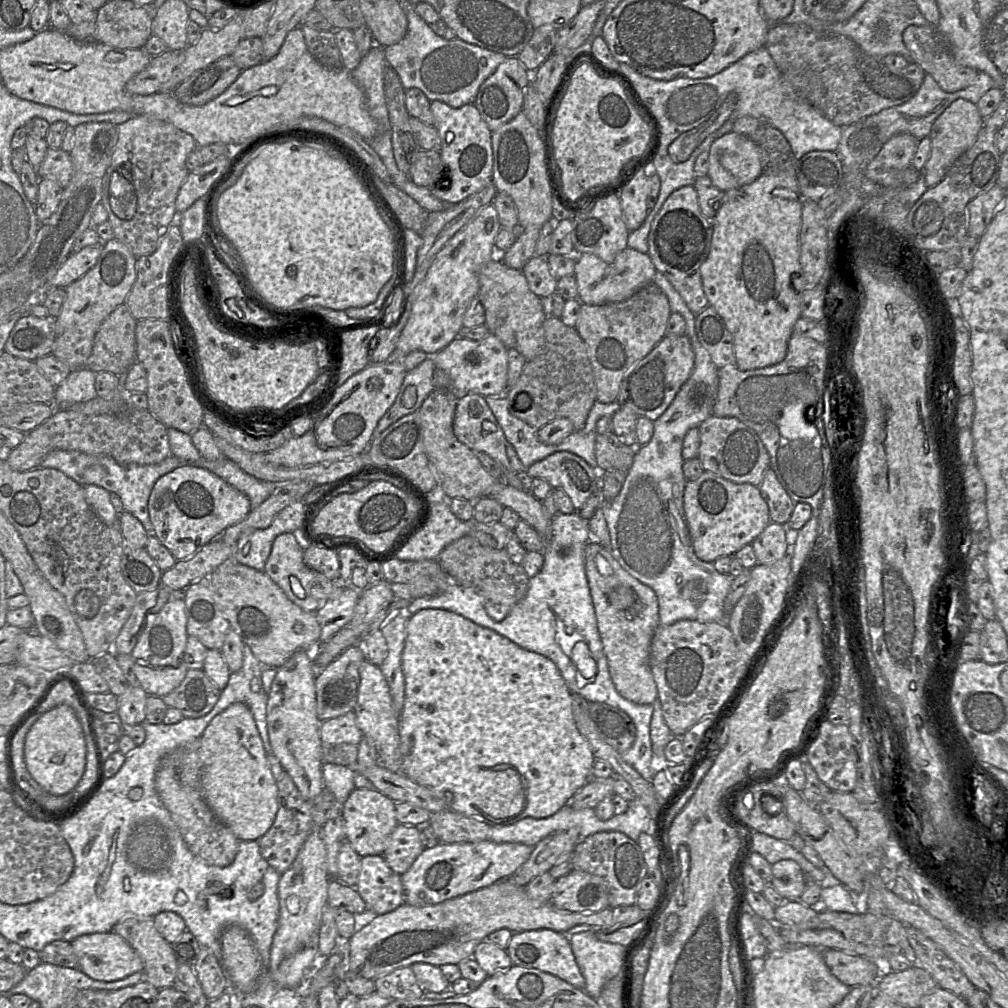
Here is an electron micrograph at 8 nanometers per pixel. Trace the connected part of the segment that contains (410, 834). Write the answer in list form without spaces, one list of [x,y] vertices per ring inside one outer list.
[[[398,823],[389,836],[383,857],[390,868],[402,875],[426,848],[421,827]]]

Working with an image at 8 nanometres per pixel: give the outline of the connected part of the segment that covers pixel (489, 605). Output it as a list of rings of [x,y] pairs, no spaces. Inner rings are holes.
[[[470,535],[446,546],[436,560],[453,583],[471,588],[483,598],[487,614],[495,621],[503,620],[527,593],[529,577],[523,567],[512,562],[505,549],[484,547]]]

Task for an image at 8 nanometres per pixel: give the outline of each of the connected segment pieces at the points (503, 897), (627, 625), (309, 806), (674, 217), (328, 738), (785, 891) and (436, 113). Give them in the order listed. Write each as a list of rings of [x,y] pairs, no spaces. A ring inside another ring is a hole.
[[[502,879],[438,904],[413,906],[404,903],[390,912],[377,915],[348,940],[349,968],[364,978],[375,980],[416,962],[435,966],[458,964],[473,957],[477,945],[490,933],[502,928],[511,932],[550,929],[568,937],[569,930],[580,924],[610,926],[612,908],[593,913],[560,910],[551,902],[530,898],[525,886],[515,885],[511,879]]]
[[[600,543],[586,544],[585,571],[609,673],[617,692],[635,704],[653,704],[658,690],[649,663],[650,645],[660,625],[655,592],[624,570],[609,548]]]
[[[285,770],[277,780],[277,788],[278,810],[275,820],[258,842],[263,858],[269,866],[282,874],[292,865],[306,838],[313,830],[322,829],[329,819],[342,816],[343,804],[338,802],[334,794],[326,788],[316,797],[305,799]]]
[[[687,185],[670,194],[655,216],[648,235],[648,255],[656,270],[665,275],[694,314],[709,305],[700,267],[709,254],[712,233],[712,222],[701,213],[695,187]]]
[[[354,711],[323,721],[319,731],[322,743],[330,745],[342,743],[358,745],[364,735],[357,725]]]
[[[783,859],[772,865],[772,886],[787,900],[799,900],[806,888],[806,876],[799,864]]]
[[[431,101],[431,111],[434,117],[434,127],[437,129],[441,139],[441,162],[439,165],[439,187],[433,187],[432,193],[439,199],[450,204],[457,204],[474,193],[482,190],[492,182],[493,171],[493,149],[492,131],[482,118],[475,104],[465,104],[454,108],[444,102]]]

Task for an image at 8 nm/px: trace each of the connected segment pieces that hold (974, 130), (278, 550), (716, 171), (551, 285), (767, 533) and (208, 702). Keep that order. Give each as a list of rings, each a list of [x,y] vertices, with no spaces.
[[[963,98],[953,101],[934,121],[929,135],[930,156],[921,171],[928,188],[943,180],[956,160],[975,143],[983,126],[984,118],[980,115],[977,105]]]
[[[292,532],[278,535],[272,544],[264,572],[292,602],[305,611],[316,612],[329,599],[336,598],[343,590],[343,586],[349,585],[349,582],[332,581],[322,573],[309,568],[303,561],[303,552],[304,549],[299,545]]]
[[[734,131],[712,142],[708,162],[707,175],[723,192],[750,184],[762,174],[758,145]]]
[[[534,255],[523,267],[530,289],[539,297],[552,296],[558,279],[551,272],[546,257]]]
[[[770,522],[751,543],[759,564],[773,564],[787,554],[783,525]]]
[[[188,669],[180,685],[162,699],[168,707],[180,710],[184,717],[198,718],[213,709],[220,694],[221,690],[203,669]]]

